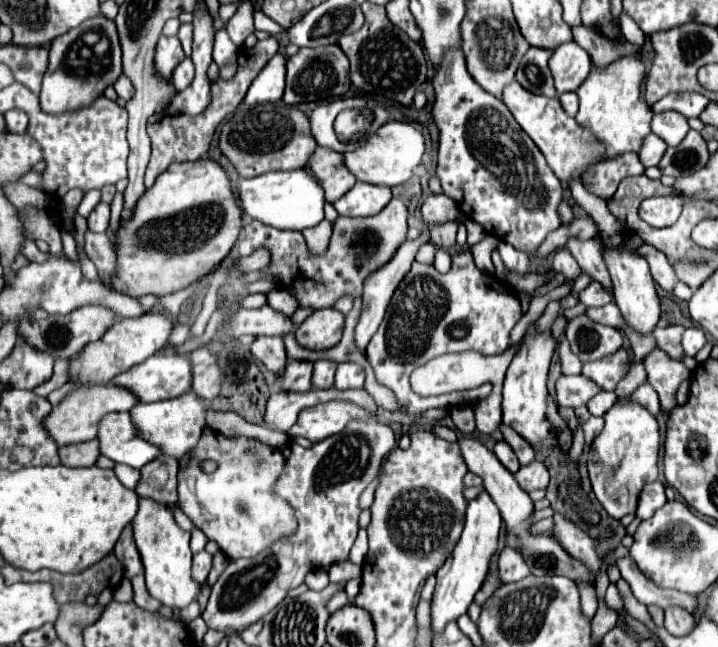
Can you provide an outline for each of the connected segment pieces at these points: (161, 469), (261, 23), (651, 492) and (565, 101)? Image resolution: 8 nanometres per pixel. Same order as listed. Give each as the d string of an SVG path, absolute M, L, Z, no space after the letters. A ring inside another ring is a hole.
M161 456L151 464L141 468L141 482L135 488L139 498L151 498L159 504L177 505L177 462L173 458Z
M255 10L255 14L253 14L253 18L255 18L255 28L257 30L263 30L263 32L269 32L269 34L279 34L279 32L283 32L271 18L267 18L261 10Z
M657 480L653 484L647 484L643 490L641 490L641 496L639 496L639 504L637 504L637 518L641 520L647 520L653 516L653 512L657 508L661 508L663 504L667 502L665 498L665 486Z
M565 92L565 94L559 94L559 102L561 102L563 110L565 110L571 118L577 114L579 100L577 100L577 94L575 94L575 92Z

